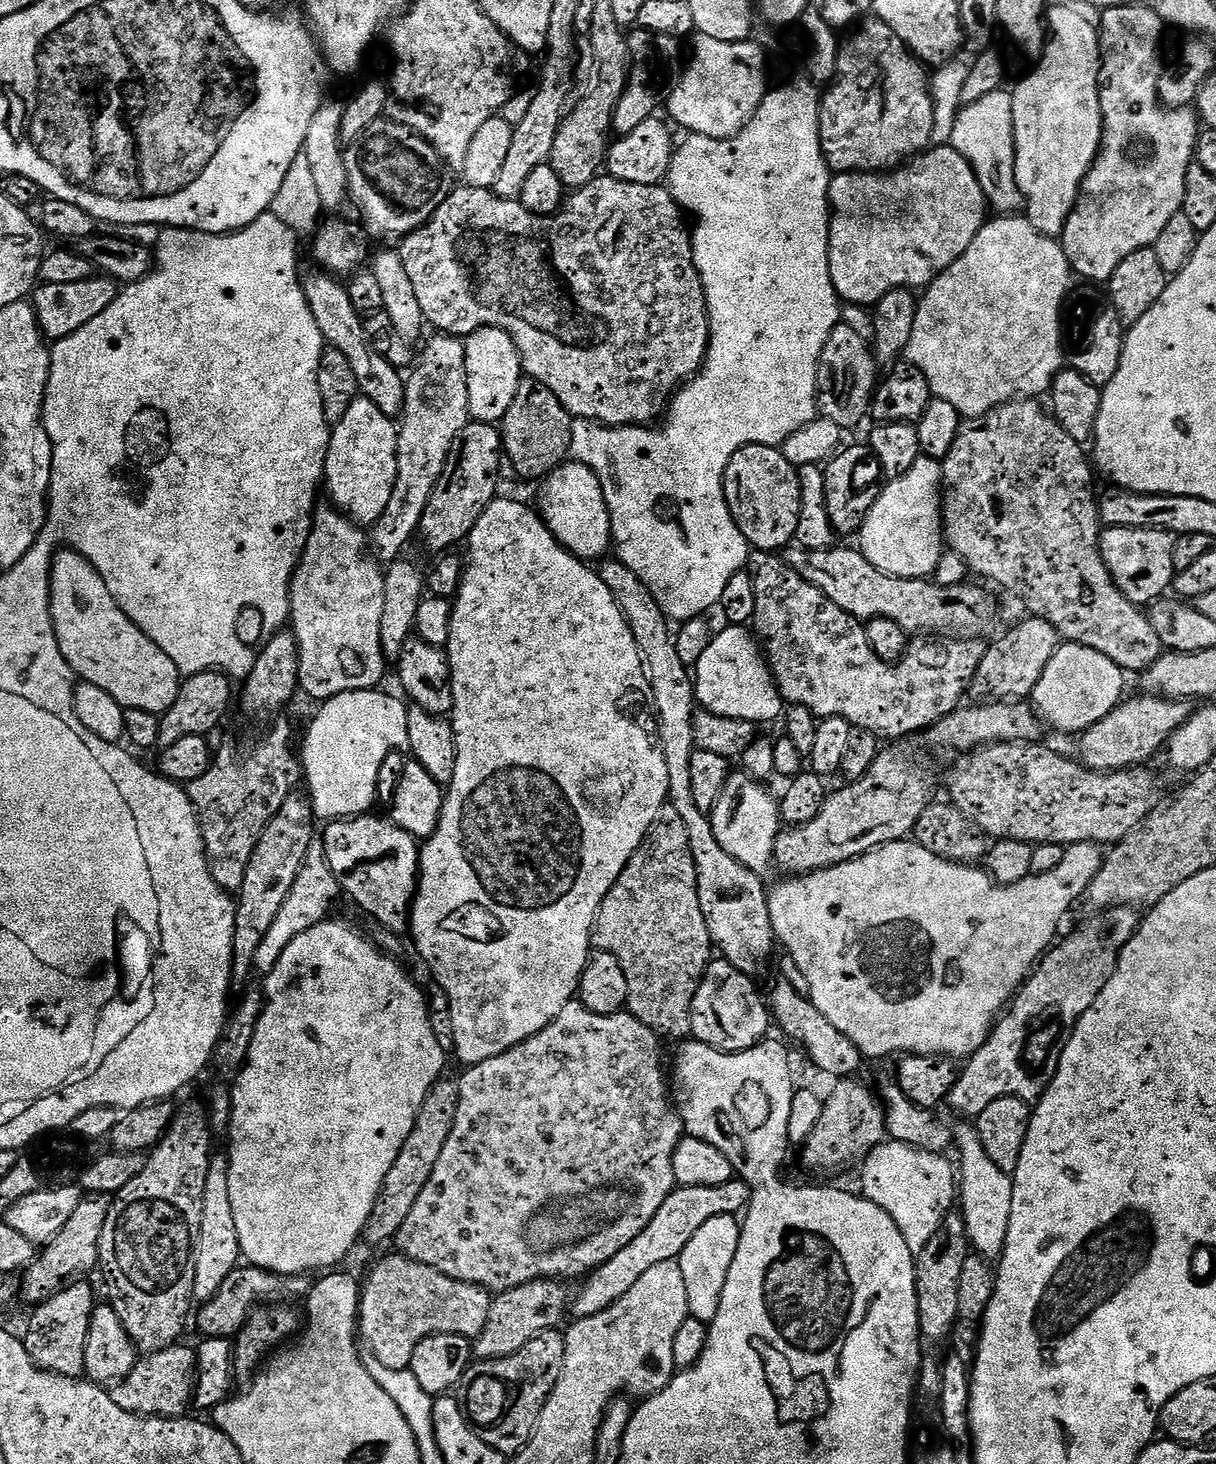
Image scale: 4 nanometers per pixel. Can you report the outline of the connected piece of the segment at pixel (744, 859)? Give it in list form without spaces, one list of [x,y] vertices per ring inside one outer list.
[[[743,774],[729,775],[726,786],[710,813],[714,826],[714,838],[718,838],[722,850],[730,854],[730,858],[738,858],[742,866],[763,873],[765,864],[772,859],[772,851],[782,831],[780,805],[775,799],[768,797],[763,783]]]

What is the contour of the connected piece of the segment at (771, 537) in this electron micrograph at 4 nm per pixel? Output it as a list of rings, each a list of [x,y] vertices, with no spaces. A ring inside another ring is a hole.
[[[747,444],[726,466],[726,506],[753,549],[779,553],[795,541],[800,513],[800,473],[780,448]]]

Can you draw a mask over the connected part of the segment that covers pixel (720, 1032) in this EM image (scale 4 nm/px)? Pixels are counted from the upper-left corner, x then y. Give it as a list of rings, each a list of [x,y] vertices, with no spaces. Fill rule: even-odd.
[[[713,959],[704,972],[704,980],[698,986],[692,1003],[692,1036],[706,1046],[716,1048],[720,1052],[745,1052],[755,1044],[761,1043],[770,1028],[770,1009],[762,992],[756,989],[757,981],[753,977],[739,972],[729,960]]]

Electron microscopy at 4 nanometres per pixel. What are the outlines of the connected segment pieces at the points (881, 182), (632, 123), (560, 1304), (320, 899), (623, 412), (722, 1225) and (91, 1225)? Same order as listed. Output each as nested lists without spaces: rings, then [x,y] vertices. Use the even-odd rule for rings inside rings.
[[[932,146],[923,154],[907,161],[906,166],[901,166],[895,170],[887,172],[841,172],[832,176],[832,181],[828,187],[828,203],[830,205],[830,223],[828,226],[828,261],[830,262],[830,278],[834,282],[834,290],[841,301],[861,306],[874,306],[883,296],[890,294],[890,290],[899,288],[911,288],[913,290],[923,290],[932,283],[932,279],[941,276],[945,270],[974,242],[978,230],[986,223],[984,208],[986,209],[986,197],[970,162],[958,154],[951,146],[936,148]]]
[[[632,30],[628,32],[628,45],[630,46],[628,56],[632,60],[632,65],[624,93],[618,98],[612,119],[612,132],[617,137],[630,134],[630,130],[638,130],[638,126],[642,126],[642,122],[651,120],[657,115],[656,107],[659,104],[661,107],[682,60],[682,52],[680,56],[681,41],[670,38],[666,34]]]
[[[559,1279],[535,1280],[499,1293],[493,1299],[486,1326],[475,1337],[475,1359],[480,1362],[501,1360],[522,1350],[522,1346],[538,1338],[538,1334],[559,1329],[565,1323],[564,1315],[567,1317],[570,1312],[570,1292],[568,1296],[567,1290],[560,1284],[563,1283]]]
[[[314,842],[310,850],[306,850],[306,862],[302,862],[302,870],[298,878],[294,878],[294,887],[290,890],[286,903],[282,910],[278,910],[278,918],[274,920],[274,926],[270,926],[269,933],[262,940],[262,946],[258,948],[256,955],[255,971],[267,974],[274,970],[278,958],[282,958],[282,950],[298,938],[298,934],[306,934],[314,926],[324,923],[329,919],[332,903],[341,899],[340,884],[334,878],[334,870],[330,870],[330,862],[326,862],[326,850],[323,843]]]
[[[609,179],[607,181],[608,188],[599,188],[599,183],[593,182],[588,184],[575,193],[576,196],[567,201],[566,207],[550,216],[535,216],[532,212],[524,209],[523,204],[519,200],[507,200],[496,195],[492,188],[469,188],[467,186],[453,187],[452,192],[447,200],[442,202],[442,206],[438,206],[438,210],[433,214],[425,224],[416,232],[411,232],[409,236],[405,236],[399,241],[398,251],[402,258],[402,266],[406,266],[406,274],[410,278],[410,283],[414,286],[414,294],[418,298],[418,306],[422,306],[422,314],[425,321],[429,325],[436,327],[435,331],[440,334],[447,334],[457,338],[467,338],[471,332],[476,332],[479,328],[501,328],[506,330],[506,334],[510,334],[510,338],[514,342],[514,346],[520,355],[520,362],[523,371],[527,373],[533,380],[537,380],[542,386],[546,386],[554,394],[554,398],[558,398],[558,402],[562,402],[562,406],[578,420],[590,420],[598,424],[603,424],[610,428],[627,428],[629,426],[652,426],[657,423],[665,415],[666,405],[669,403],[670,397],[685,382],[692,379],[699,373],[704,366],[704,359],[708,353],[708,339],[710,338],[710,322],[708,321],[708,303],[706,302],[706,294],[704,287],[700,281],[700,271],[696,268],[694,262],[694,254],[692,253],[692,232],[684,225],[686,219],[685,213],[682,211],[676,199],[672,197],[667,187],[660,184],[635,184],[634,182],[622,182],[621,180]]]
[[[736,1216],[710,1218],[710,1222],[705,1222],[694,1238],[686,1242],[686,1250],[682,1250],[679,1261],[682,1278],[686,1278],[686,1298],[691,1319],[711,1322],[718,1314],[722,1290],[726,1286],[726,1274],[730,1274],[734,1254],[738,1254],[741,1227],[741,1221]]]
[[[85,1195],[81,1199],[78,1210],[62,1230],[52,1239],[50,1244],[45,1244],[39,1249],[37,1258],[29,1268],[22,1273],[24,1279],[24,1300],[29,1306],[43,1304],[55,1292],[61,1292],[69,1284],[79,1281],[87,1272],[92,1272],[101,1263],[100,1239],[102,1226],[106,1226],[106,1214],[110,1210],[112,1200],[106,1196]]]

